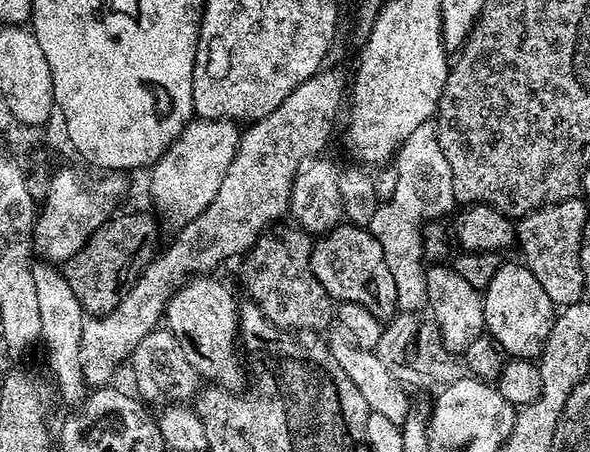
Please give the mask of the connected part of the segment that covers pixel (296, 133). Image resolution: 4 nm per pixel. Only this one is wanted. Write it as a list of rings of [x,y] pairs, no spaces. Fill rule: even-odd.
[[[321,69],[321,70],[317,71],[315,75],[312,75],[311,77],[309,77],[306,81],[302,81],[302,85],[298,85],[298,89],[294,89],[290,93],[290,97],[286,97],[286,101],[282,101],[282,105],[278,105],[278,109],[274,109],[274,113],[270,113],[269,115],[267,115],[267,117],[265,117],[265,119],[255,120],[255,122],[253,122],[251,124],[251,126],[249,126],[252,128],[250,128],[249,131],[245,130],[243,132],[243,134],[241,134],[240,144],[238,145],[238,149],[236,150],[236,156],[234,157],[234,161],[230,161],[230,169],[226,169],[226,177],[222,177],[222,185],[218,189],[218,197],[214,197],[214,201],[210,201],[210,205],[208,206],[208,208],[205,209],[205,211],[203,211],[203,213],[201,213],[198,217],[194,217],[194,221],[190,221],[188,224],[185,225],[185,227],[179,228],[177,235],[180,235],[180,236],[178,236],[177,239],[174,240],[173,243],[170,244],[169,247],[165,249],[164,255],[158,256],[157,259],[153,261],[153,263],[151,260],[150,262],[147,262],[144,265],[143,269],[139,272],[139,275],[136,277],[135,281],[123,292],[123,295],[121,296],[119,303],[116,304],[115,307],[112,308],[112,310],[103,312],[100,316],[96,316],[96,315],[87,316],[83,323],[84,330],[86,330],[86,331],[140,331],[142,336],[148,334],[148,332],[150,332],[151,330],[153,330],[154,328],[157,328],[159,326],[159,323],[161,322],[161,319],[163,318],[163,311],[167,307],[168,300],[171,299],[172,294],[176,290],[176,288],[180,287],[181,284],[183,284],[184,282],[187,282],[188,279],[190,279],[190,278],[198,277],[198,276],[201,276],[201,275],[204,275],[207,273],[215,272],[212,270],[214,270],[215,267],[218,266],[219,263],[223,261],[223,259],[228,259],[231,257],[231,255],[237,255],[237,257],[240,257],[240,256],[243,256],[245,253],[251,251],[254,244],[256,244],[256,238],[262,234],[262,232],[265,230],[265,228],[267,228],[269,226],[269,224],[271,224],[273,221],[276,221],[276,220],[271,221],[271,219],[276,219],[279,217],[279,215],[283,215],[283,217],[284,217],[289,214],[289,199],[291,197],[292,178],[295,177],[295,173],[296,173],[296,170],[298,169],[299,162],[302,161],[304,158],[310,158],[312,156],[319,156],[321,154],[321,152],[324,151],[322,149],[324,146],[327,145],[328,138],[330,138],[332,135],[332,126],[334,126],[336,123],[336,114],[338,114],[339,111],[341,114],[341,111],[342,111],[342,103],[341,103],[341,107],[340,107],[340,101],[343,99],[343,97],[345,100],[345,97],[346,97],[346,79],[345,79],[345,83],[344,83],[343,77],[340,76],[338,72],[328,71],[328,70],[329,69]]]

